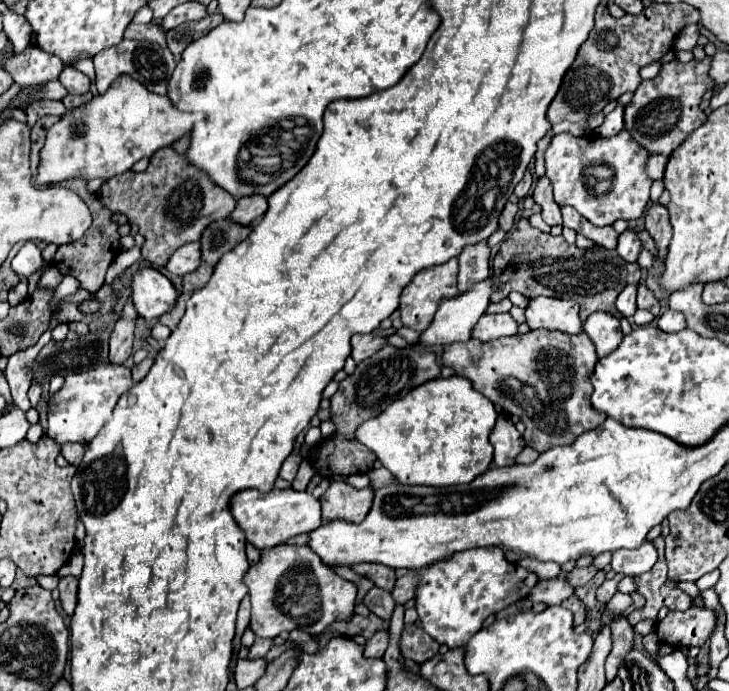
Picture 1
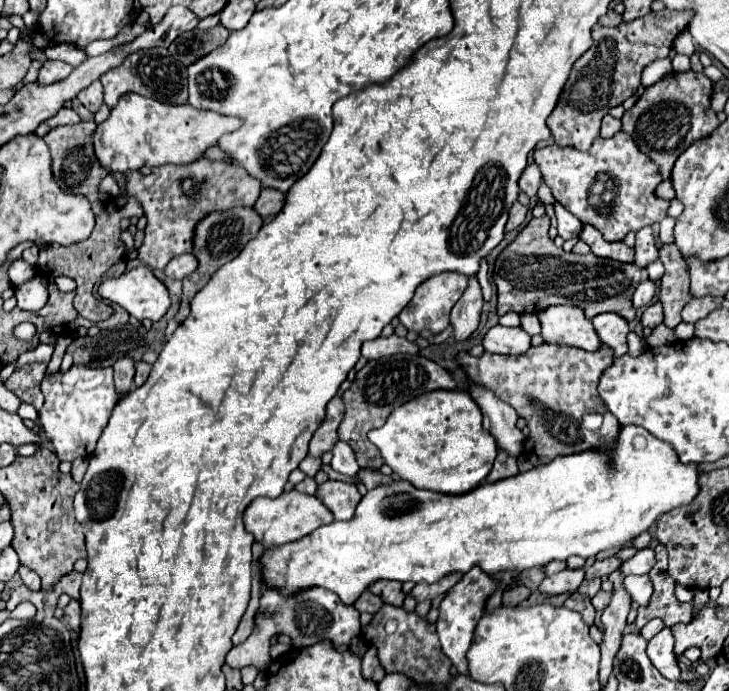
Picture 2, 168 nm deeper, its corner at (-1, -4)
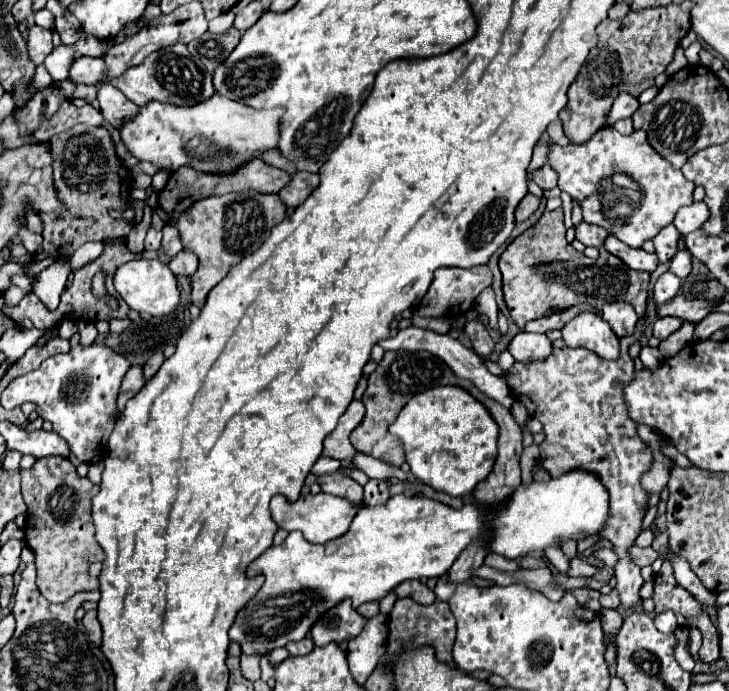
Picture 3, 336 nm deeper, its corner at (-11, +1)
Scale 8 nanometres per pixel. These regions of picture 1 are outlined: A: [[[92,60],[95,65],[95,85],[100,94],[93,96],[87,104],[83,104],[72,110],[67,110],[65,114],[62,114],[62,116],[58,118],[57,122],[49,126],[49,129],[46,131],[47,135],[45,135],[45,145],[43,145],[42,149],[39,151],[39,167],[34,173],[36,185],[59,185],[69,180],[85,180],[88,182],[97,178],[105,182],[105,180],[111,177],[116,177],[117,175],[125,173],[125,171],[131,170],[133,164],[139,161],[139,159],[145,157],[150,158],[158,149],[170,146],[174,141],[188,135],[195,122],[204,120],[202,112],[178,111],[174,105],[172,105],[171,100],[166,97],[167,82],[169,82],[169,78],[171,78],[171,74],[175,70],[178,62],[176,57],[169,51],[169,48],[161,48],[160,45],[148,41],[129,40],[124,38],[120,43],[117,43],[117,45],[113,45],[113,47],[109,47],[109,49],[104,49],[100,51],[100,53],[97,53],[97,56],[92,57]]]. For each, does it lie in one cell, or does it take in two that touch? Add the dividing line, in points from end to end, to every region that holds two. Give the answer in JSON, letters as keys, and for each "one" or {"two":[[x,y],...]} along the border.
{"A":{"two":[[100,94],[122,73],[125,73],[138,80],[152,92],[165,95]]}}

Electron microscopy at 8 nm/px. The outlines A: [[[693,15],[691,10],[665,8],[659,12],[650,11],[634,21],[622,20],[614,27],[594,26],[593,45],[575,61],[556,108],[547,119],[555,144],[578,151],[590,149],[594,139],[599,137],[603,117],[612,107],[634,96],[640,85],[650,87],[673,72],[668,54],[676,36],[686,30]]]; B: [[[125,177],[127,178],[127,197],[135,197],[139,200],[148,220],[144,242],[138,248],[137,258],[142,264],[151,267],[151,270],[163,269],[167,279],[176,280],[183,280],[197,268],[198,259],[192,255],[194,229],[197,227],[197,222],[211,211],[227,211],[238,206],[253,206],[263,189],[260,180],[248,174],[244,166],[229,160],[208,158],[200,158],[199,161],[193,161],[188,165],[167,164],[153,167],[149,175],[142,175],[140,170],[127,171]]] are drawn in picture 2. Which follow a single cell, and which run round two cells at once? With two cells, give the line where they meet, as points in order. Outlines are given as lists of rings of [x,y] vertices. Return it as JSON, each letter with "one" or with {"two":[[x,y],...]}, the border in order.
{"A":{"two":[[667,57],[657,58],[642,70],[640,76],[641,84]]},"B":{"two":[[191,253],[185,252],[174,256],[163,267],[164,269]]}}

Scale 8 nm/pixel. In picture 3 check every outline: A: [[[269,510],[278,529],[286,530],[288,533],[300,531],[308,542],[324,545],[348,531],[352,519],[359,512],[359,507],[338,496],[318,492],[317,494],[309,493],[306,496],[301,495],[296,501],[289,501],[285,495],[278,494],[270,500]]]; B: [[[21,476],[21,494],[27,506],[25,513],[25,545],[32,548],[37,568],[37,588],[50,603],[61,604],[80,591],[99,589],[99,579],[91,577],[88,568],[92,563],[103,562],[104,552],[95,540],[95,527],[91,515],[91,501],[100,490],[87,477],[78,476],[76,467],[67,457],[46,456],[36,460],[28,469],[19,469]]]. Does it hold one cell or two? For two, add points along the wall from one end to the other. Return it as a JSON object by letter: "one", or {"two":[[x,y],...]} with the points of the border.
{"A":"one","B":"one"}

